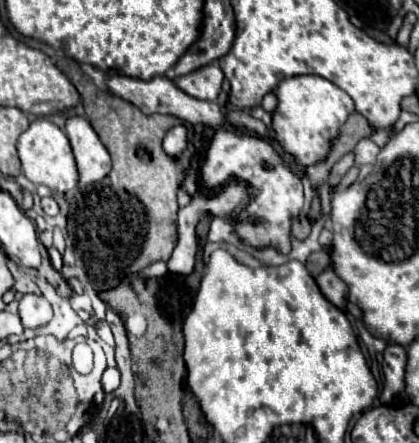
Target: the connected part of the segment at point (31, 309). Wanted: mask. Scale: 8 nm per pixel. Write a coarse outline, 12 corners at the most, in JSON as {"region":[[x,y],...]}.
{"region":[[24,294],[18,310],[24,328],[44,326],[52,318],[50,302]]}

